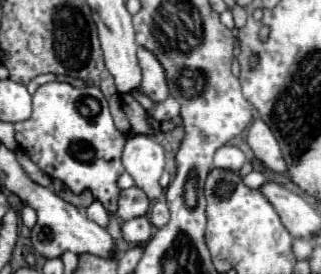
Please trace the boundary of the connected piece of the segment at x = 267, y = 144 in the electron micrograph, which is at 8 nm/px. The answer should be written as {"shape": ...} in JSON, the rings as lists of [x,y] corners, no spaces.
{"shape":[[[255,119],[253,125],[249,127],[247,143],[253,149],[255,157],[265,163],[265,167],[269,167],[275,173],[285,173],[287,171],[281,149],[277,145],[277,139],[273,137],[271,129],[261,119]]]}

